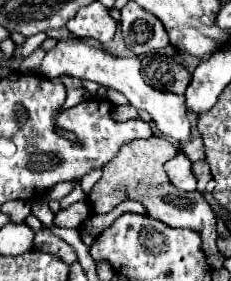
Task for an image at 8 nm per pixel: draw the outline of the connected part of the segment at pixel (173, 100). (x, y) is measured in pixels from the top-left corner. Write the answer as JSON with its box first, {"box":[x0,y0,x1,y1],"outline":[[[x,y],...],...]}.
{"box":[43,40,203,162],"outline":[[[59,40],[59,44],[49,50],[43,58],[43,76],[47,78],[57,78],[61,74],[67,76],[75,76],[75,78],[83,78],[83,80],[93,80],[105,88],[113,88],[119,90],[121,94],[125,94],[125,98],[129,100],[131,106],[135,106],[137,110],[145,110],[151,114],[155,126],[159,128],[159,132],[171,140],[183,142],[183,154],[187,154],[187,158],[191,162],[195,160],[203,160],[203,140],[195,138],[189,140],[189,120],[187,120],[187,108],[185,108],[185,98],[173,92],[165,92],[165,90],[155,90],[149,84],[143,82],[141,78],[141,62],[137,56],[131,58],[119,58],[113,54],[107,54],[103,50],[97,48],[89,48],[87,44],[79,44],[79,42],[67,42],[67,40]]]}

